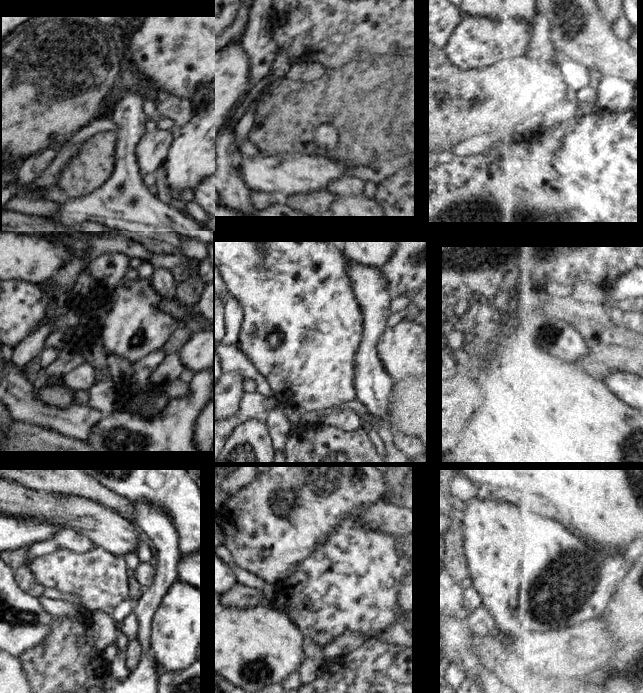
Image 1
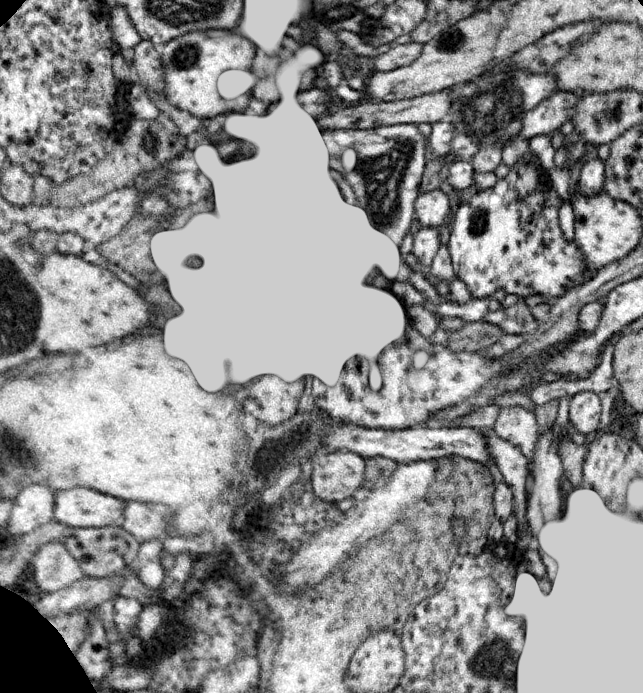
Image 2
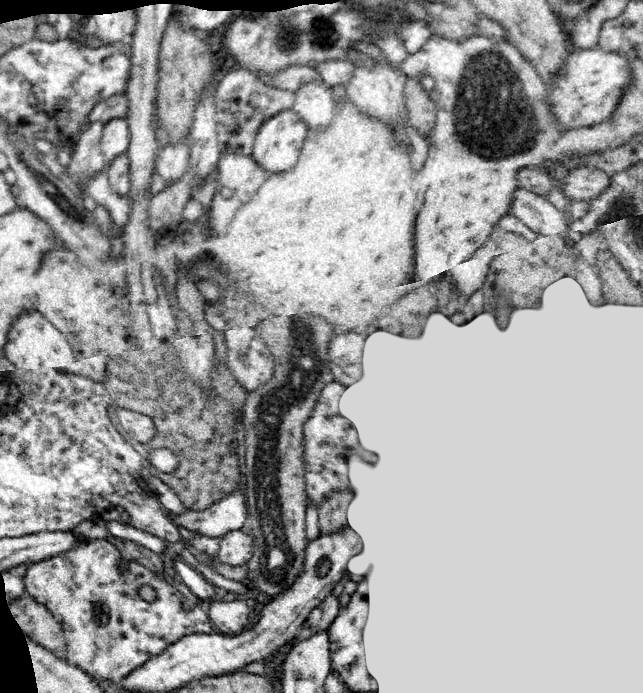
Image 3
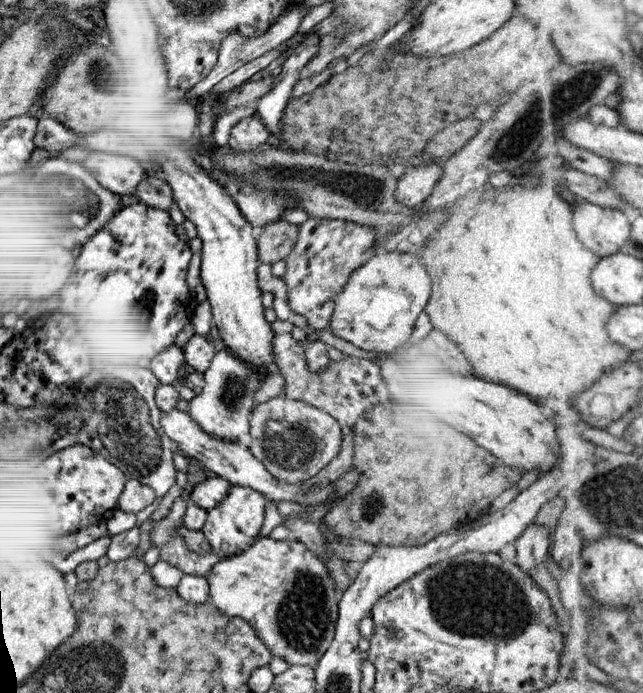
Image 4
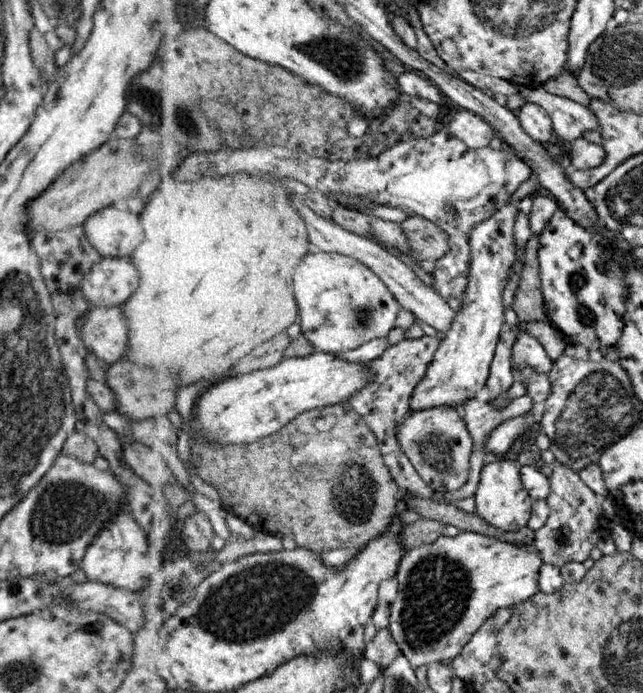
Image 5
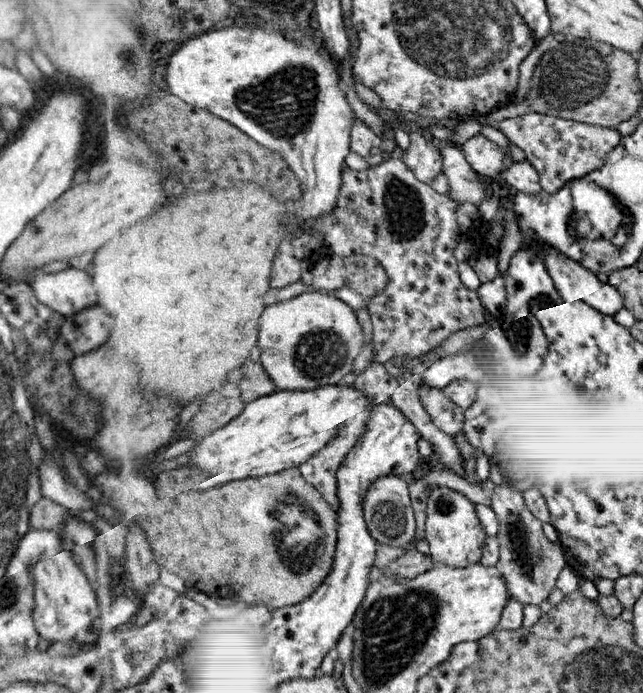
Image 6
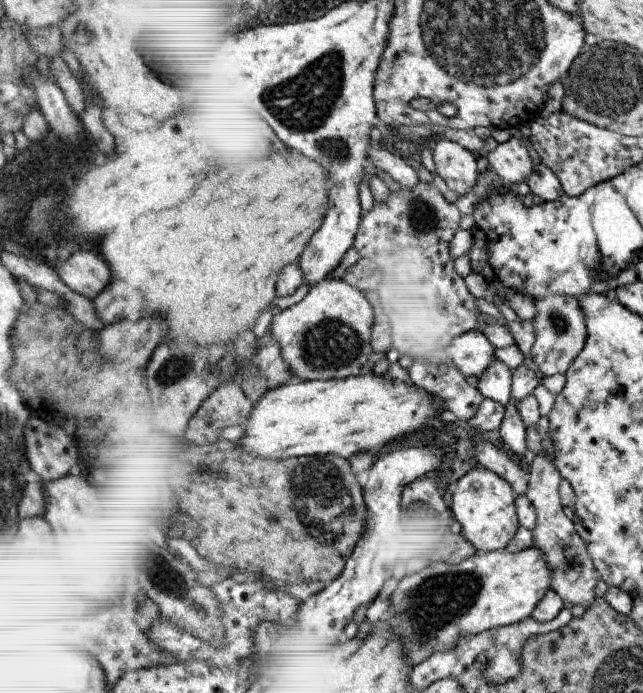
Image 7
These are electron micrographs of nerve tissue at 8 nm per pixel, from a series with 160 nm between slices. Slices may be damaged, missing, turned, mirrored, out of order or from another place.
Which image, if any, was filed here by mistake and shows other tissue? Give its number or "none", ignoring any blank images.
none

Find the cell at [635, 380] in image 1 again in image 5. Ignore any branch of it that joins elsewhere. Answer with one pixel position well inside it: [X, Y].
[109, 281]

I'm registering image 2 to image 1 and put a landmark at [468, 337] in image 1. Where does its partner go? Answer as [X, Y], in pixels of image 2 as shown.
[230, 447]

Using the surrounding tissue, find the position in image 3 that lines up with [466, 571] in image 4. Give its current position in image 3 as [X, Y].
[622, 246]

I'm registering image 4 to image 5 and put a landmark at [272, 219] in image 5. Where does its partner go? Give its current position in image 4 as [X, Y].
[444, 216]

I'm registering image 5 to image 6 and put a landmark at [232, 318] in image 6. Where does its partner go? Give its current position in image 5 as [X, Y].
[275, 268]

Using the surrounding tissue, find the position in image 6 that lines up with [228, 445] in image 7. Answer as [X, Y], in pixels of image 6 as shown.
[225, 452]

